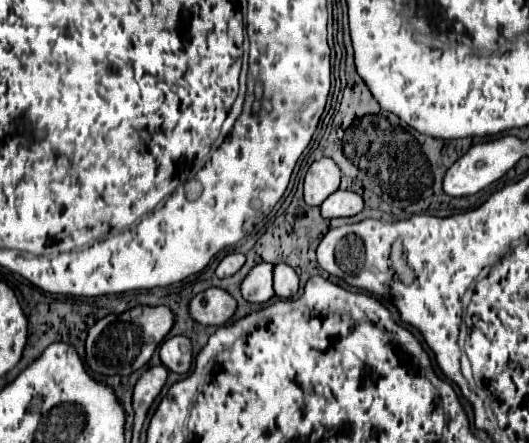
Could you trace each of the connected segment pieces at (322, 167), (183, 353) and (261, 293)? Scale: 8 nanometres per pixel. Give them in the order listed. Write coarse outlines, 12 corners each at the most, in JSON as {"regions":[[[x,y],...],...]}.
{"regions":[[[332,158],[316,160],[304,178],[304,200],[320,206],[340,186]],[[168,338],[160,346],[164,366],[186,374],[192,366],[192,342]],[[258,264],[242,282],[242,296],[264,304],[274,296],[274,264]]]}

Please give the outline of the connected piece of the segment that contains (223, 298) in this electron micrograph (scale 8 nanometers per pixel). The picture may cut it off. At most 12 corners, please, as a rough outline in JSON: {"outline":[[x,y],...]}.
{"outline":[[208,288],[190,302],[190,316],[204,326],[222,326],[236,300]]}

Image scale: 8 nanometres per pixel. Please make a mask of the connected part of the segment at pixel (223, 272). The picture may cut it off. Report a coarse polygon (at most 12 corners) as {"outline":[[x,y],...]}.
{"outline":[[232,252],[216,268],[218,278],[234,276],[244,266],[244,254]]}

